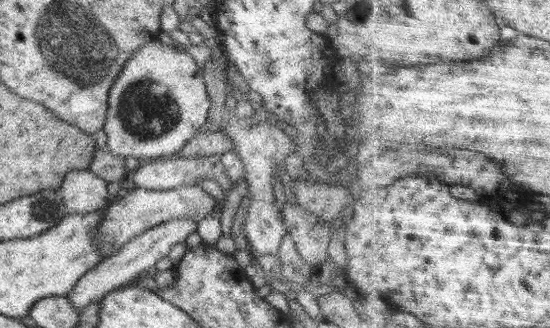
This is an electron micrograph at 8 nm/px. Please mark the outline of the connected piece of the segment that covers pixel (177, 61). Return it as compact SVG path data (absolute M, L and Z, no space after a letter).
M159 39L139 47L133 53L133 57L123 65L119 77L113 81L109 89L106 119L102 127L107 135L106 149L124 158L131 155L141 162L172 154L177 155L197 133L203 132L206 124L211 100L203 75L201 67L188 52L171 48Z

